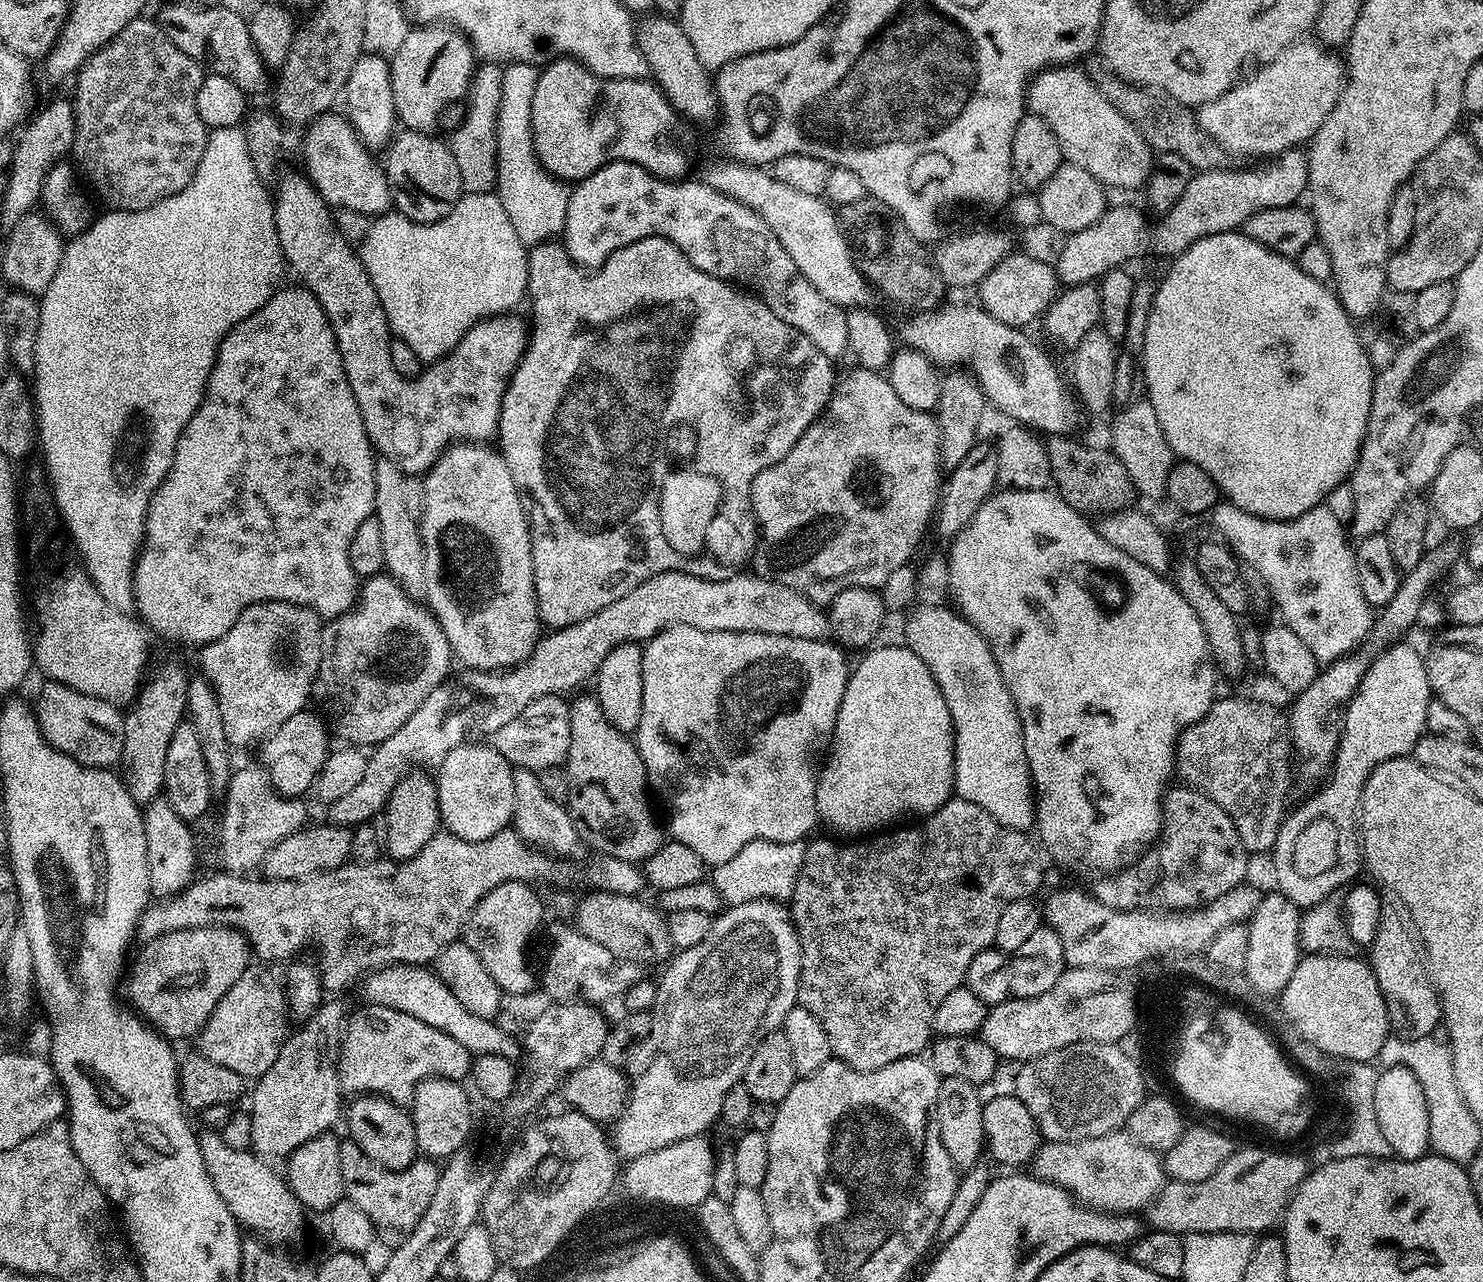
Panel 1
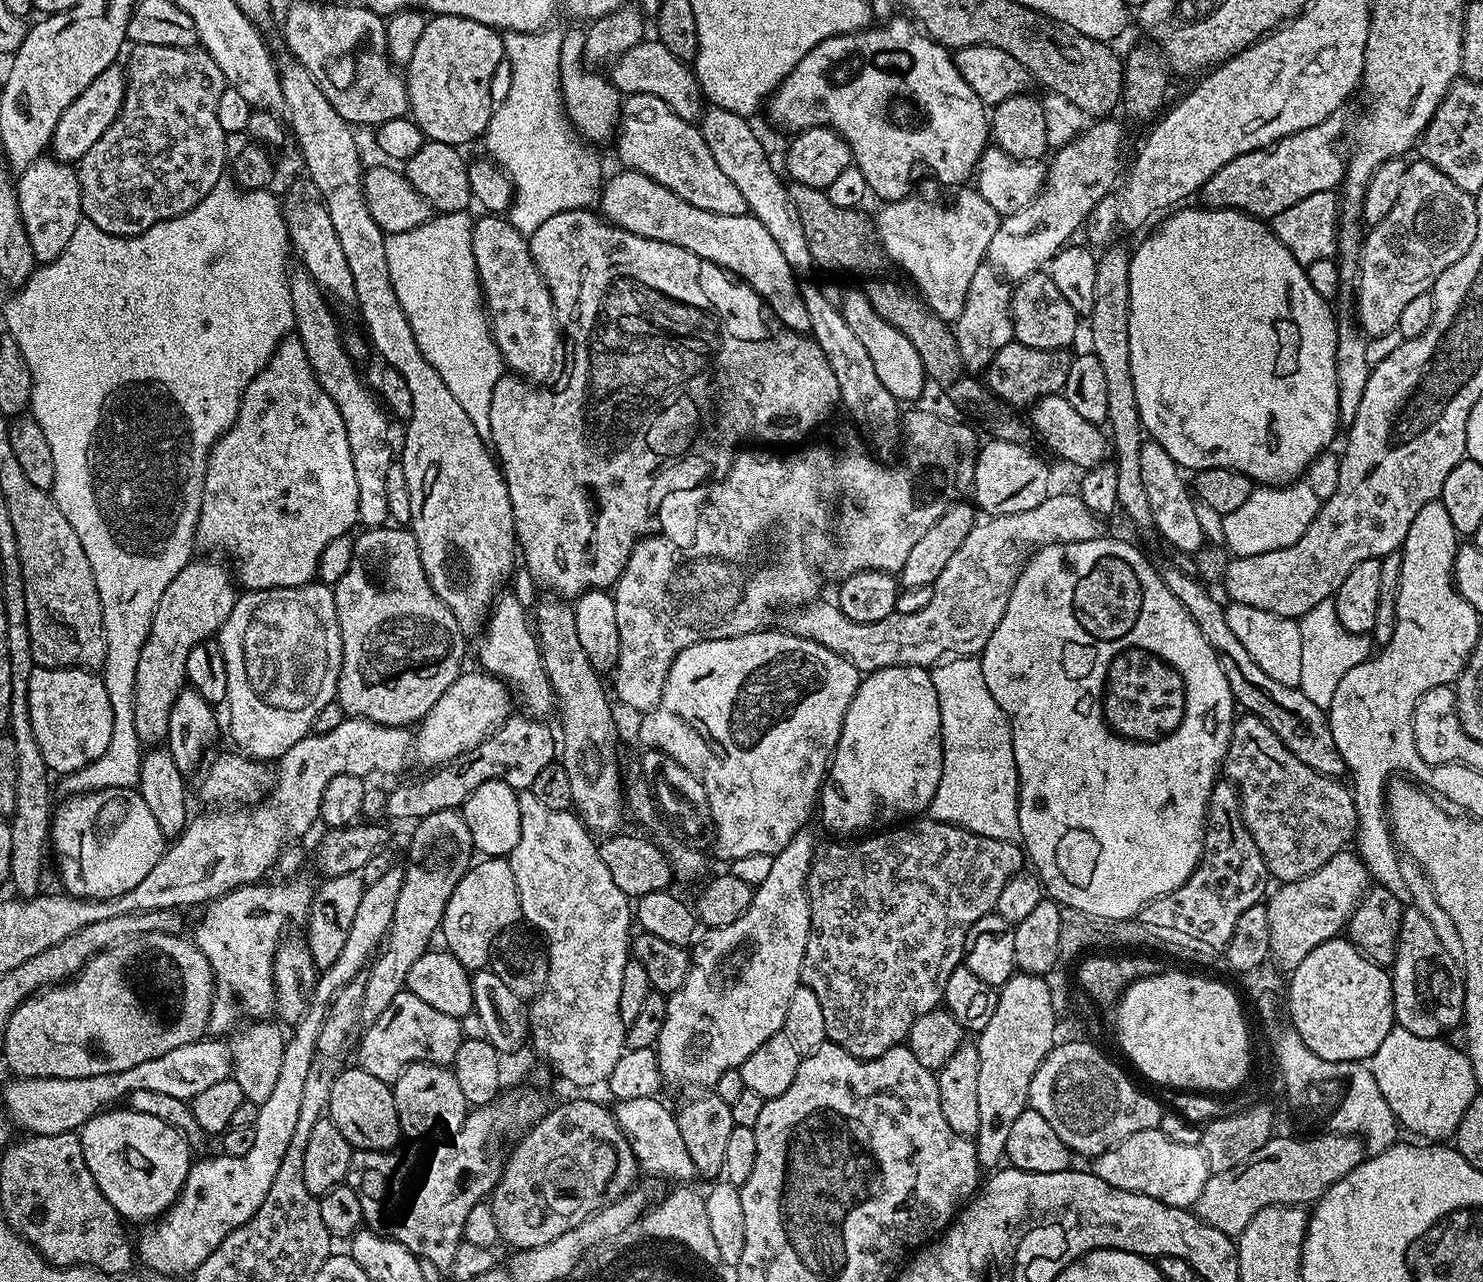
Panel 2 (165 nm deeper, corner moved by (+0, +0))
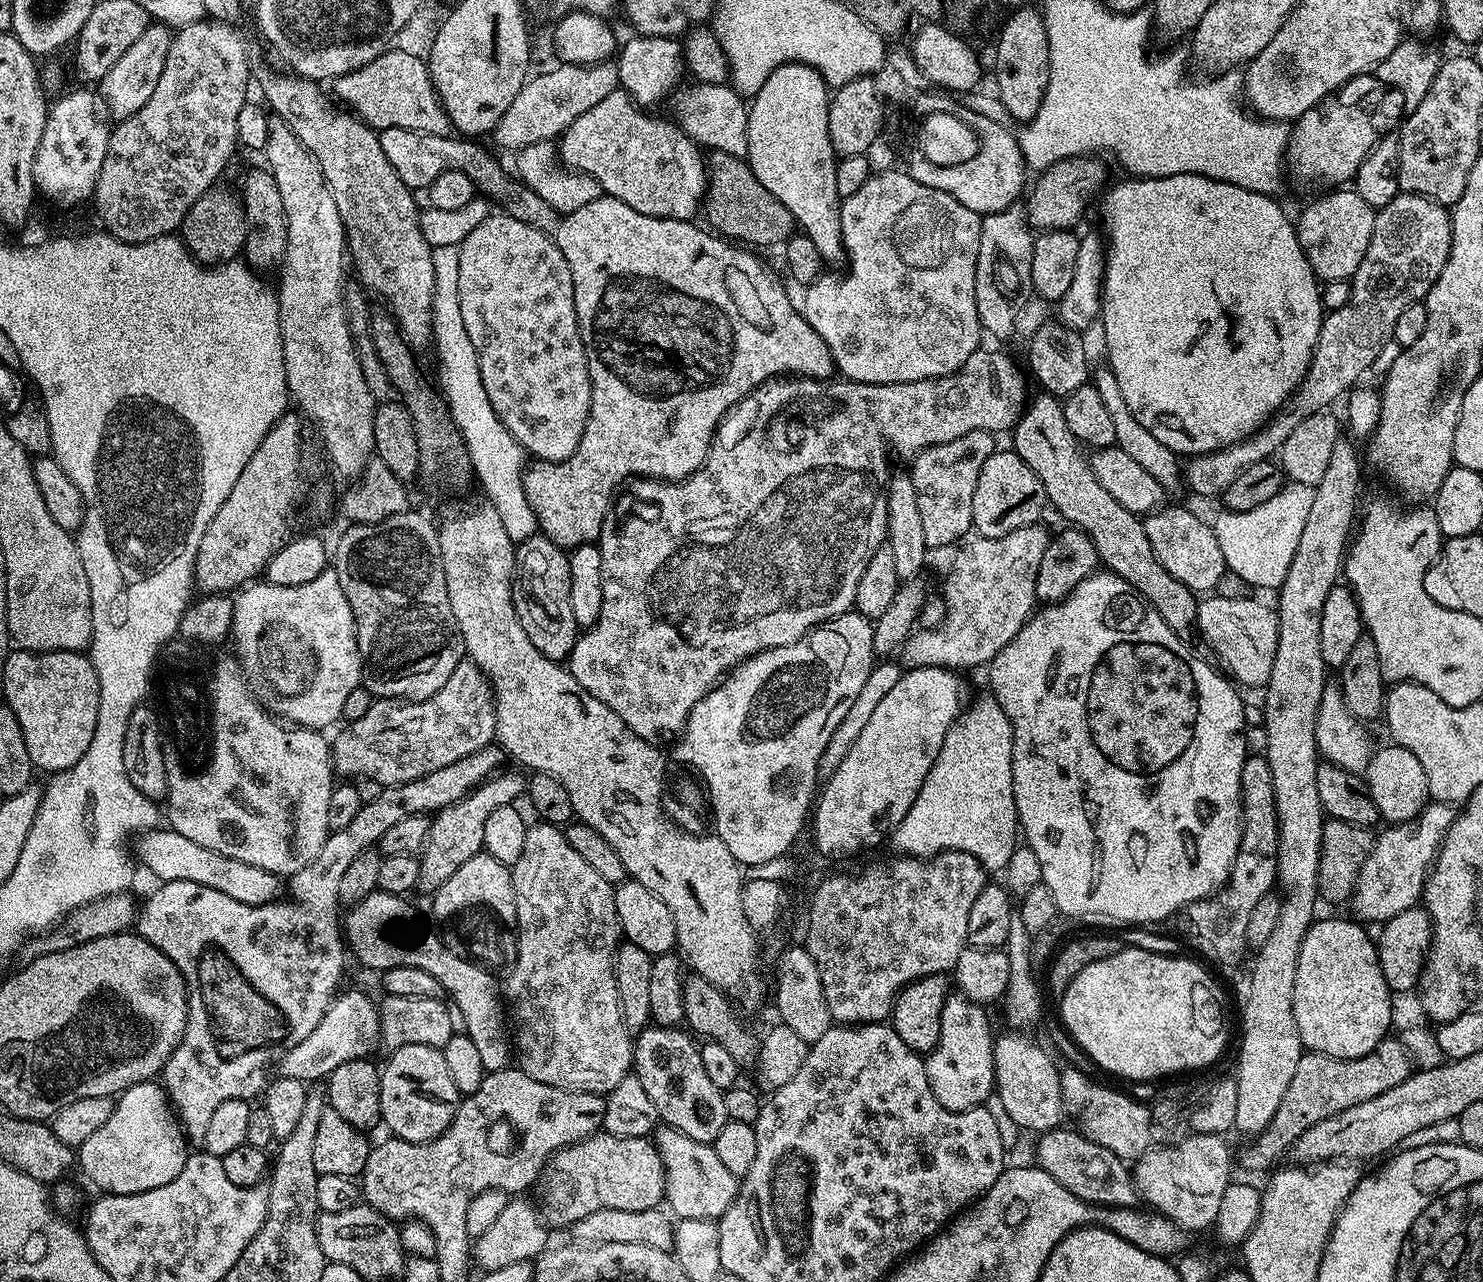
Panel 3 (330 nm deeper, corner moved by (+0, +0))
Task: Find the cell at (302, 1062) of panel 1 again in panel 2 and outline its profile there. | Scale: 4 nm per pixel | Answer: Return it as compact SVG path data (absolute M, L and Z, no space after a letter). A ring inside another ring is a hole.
M457 809L438 810L423 816L415 821L413 828L416 829L408 844L408 864L404 868L402 890L398 890L398 906L394 906L392 925L364 980L360 1018L365 1025L373 1024L382 1010L386 1010L386 1006L390 1006L390 1002L405 991L406 978L414 962L429 951L431 944L428 943L437 939L450 894L454 894L454 886L458 886L474 860L470 826L466 826L463 815Z

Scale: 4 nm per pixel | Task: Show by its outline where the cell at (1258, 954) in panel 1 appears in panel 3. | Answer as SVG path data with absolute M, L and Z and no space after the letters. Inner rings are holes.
M1432 802L1417 815L1415 820L1392 824L1381 836L1375 837L1370 854L1360 867L1360 877L1356 879L1356 891L1353 892L1350 901L1350 907L1356 911L1354 916L1357 921L1377 920L1377 922L1383 922L1394 918L1394 914L1402 914L1402 910L1410 910L1421 903L1424 884L1428 881L1428 873L1436 863L1436 856L1440 853L1441 844L1444 843L1444 835L1448 833L1456 817L1457 813L1449 805Z

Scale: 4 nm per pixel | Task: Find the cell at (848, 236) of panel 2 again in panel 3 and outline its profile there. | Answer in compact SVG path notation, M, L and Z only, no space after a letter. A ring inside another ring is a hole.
M709 151L706 156L708 187L702 197L702 216L708 219L707 227L713 233L741 245L779 244L783 245L794 232L794 221L790 210L766 190L754 178L747 159ZM741 240L741 241L740 241ZM752 243L752 244L748 244Z

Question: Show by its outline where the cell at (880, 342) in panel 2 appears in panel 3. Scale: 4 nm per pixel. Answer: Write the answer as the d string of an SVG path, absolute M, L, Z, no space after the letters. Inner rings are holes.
M783 64L762 82L762 90L748 104L747 162L754 178L786 210L790 210L795 227L814 242L823 263L843 265L846 260L840 205L834 186L837 154L830 142L828 125L828 83L809 64Z

